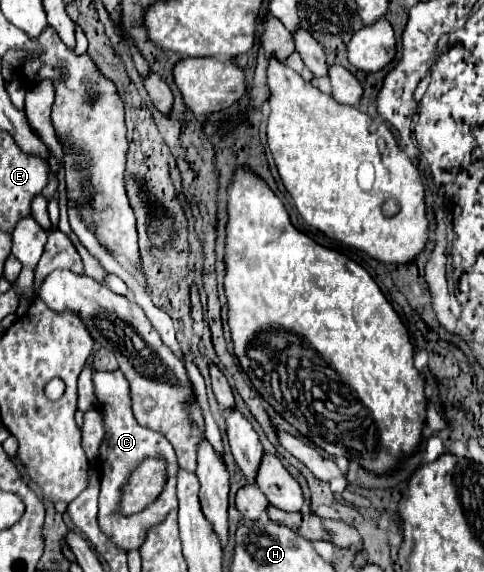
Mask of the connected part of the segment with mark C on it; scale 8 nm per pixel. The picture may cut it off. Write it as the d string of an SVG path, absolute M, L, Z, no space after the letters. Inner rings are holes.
M116 370L116 372L94 372L92 374L92 382L94 382L94 394L96 394L96 402L98 402L98 410L102 416L102 424L106 430L106 436L100 444L100 454L98 454L98 462L100 462L100 482L102 482L102 490L100 490L100 512L98 512L98 526L100 530L124 552L130 550L138 550L144 540L146 534L152 526L158 526L168 512L178 508L178 500L176 500L176 454L174 448L170 446L170 442L166 438L162 438L162 434L152 432L148 428L142 428L134 414L132 414L132 398L130 398L130 384L126 380L126 376ZM146 458L164 458L166 462L166 484L162 488L162 492L158 494L156 502L150 502L144 510L132 514L132 516L124 516L120 512L120 504L122 504L122 490L130 478L130 474L142 464L142 460Z

